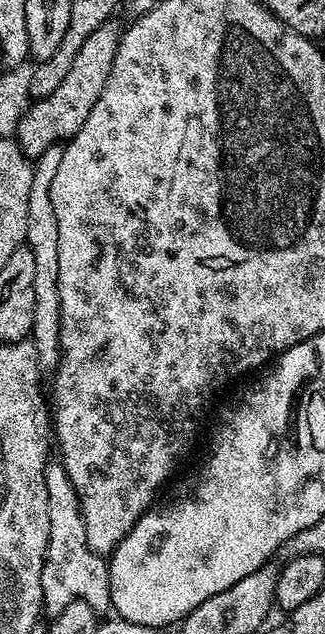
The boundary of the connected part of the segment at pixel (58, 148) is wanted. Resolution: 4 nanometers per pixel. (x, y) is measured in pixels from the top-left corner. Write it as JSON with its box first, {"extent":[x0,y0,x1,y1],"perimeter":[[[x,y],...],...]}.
{"extent":[25,144,64,368],"perimeter":[[[58,144],[47,148],[35,160],[31,194],[27,196],[27,232],[25,245],[31,248],[35,256],[35,324],[31,341],[37,349],[40,365],[45,368],[56,367],[61,357],[61,313],[59,312],[59,223],[55,220],[55,208],[51,208],[51,180],[55,180],[55,172],[59,172],[59,160],[63,160],[64,145]]]}

